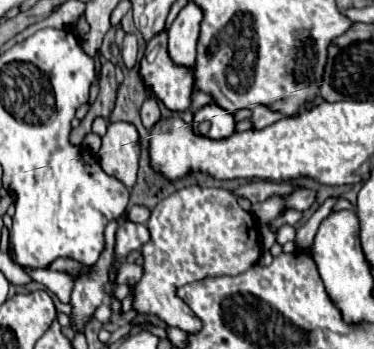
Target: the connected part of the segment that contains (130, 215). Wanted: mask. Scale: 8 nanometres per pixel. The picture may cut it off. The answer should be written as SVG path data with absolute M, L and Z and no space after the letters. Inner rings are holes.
M133 205L125 211L125 219L127 221L133 221L133 223L145 223L149 219L149 209L145 207L139 207L139 205Z

